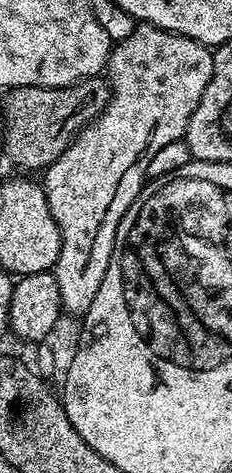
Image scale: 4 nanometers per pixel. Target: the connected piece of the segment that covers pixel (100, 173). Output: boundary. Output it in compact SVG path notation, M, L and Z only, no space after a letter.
M143 22L137 23L136 29L125 40L113 43L112 52L108 56L108 67L106 69L106 79L108 85L112 88L112 100L106 106L106 110L102 110L102 114L96 120L90 121L80 133L78 133L72 145L68 147L62 154L62 158L58 158L42 172L42 183L44 193L46 194L46 202L50 206L50 214L54 218L54 222L60 231L60 253L56 259L55 274L58 282L58 294L60 295L60 307L65 313L68 312L76 318L83 317L84 313L90 310L90 302L94 298L94 294L98 294L98 286L102 286L102 278L106 278L106 266L110 266L110 254L114 250L114 238L118 226L122 222L122 218L126 214L126 210L130 210L130 206L138 198L140 189L146 183L148 175L148 167L150 161L154 159L154 154L158 154L158 150L162 150L162 146L167 146L170 142L184 139L184 131L188 129L190 122L190 114L194 114L194 110L198 106L198 102L202 102L202 90L206 90L206 86L212 77L212 62L214 52L209 45L199 44L196 40L191 40L185 36L179 36L173 32L167 32L161 28L156 28L152 24Z

